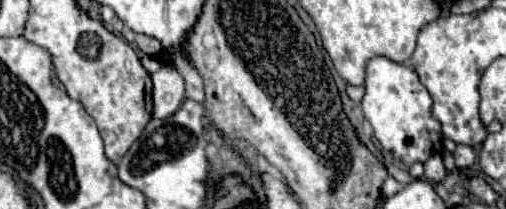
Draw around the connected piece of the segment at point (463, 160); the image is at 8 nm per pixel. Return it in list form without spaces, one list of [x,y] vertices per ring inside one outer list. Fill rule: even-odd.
[[[456,146],[456,152],[454,152],[454,158],[456,158],[456,166],[458,168],[470,168],[476,160],[476,154],[470,146]]]

